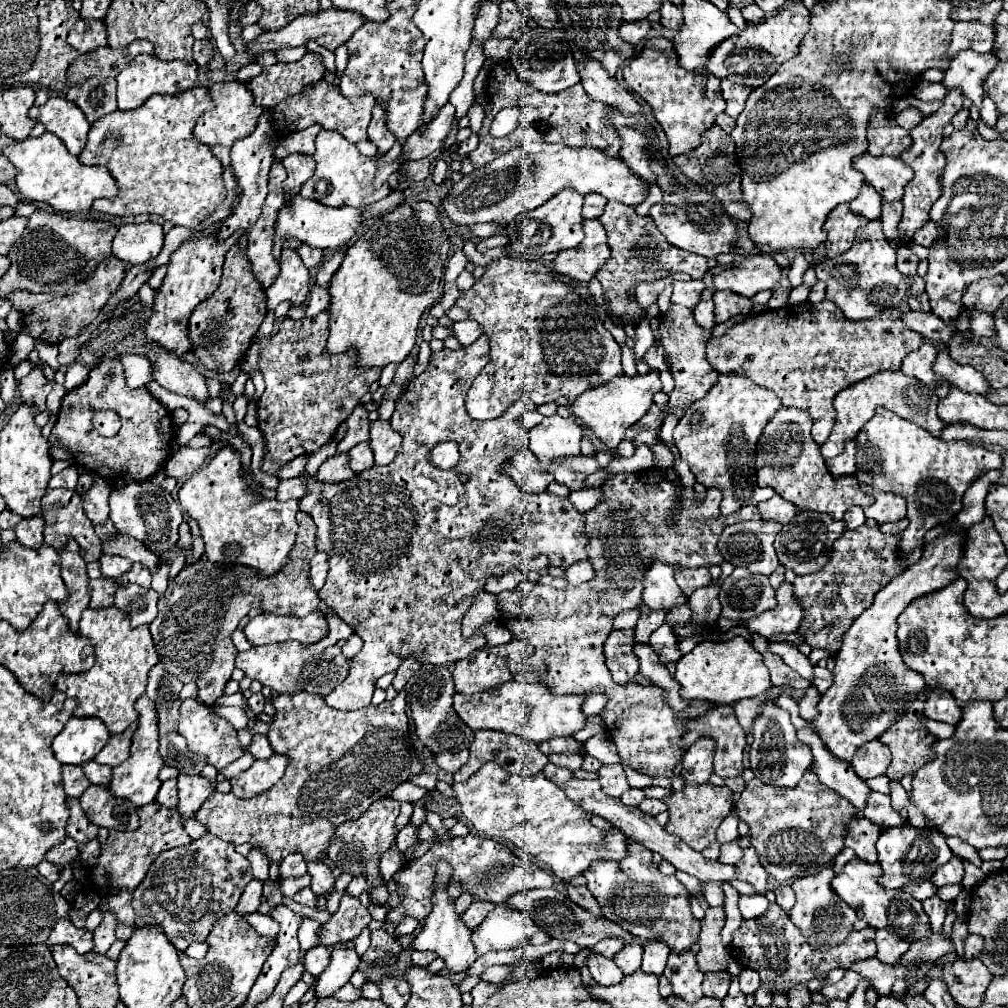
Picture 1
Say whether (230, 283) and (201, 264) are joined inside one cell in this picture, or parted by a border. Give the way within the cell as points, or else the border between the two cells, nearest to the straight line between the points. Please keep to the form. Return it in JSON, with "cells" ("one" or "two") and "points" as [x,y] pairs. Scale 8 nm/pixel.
{"cells":"two","points":[[192,353],[194,345],[189,337],[190,316],[199,303],[207,300],[219,288],[225,255],[235,243],[238,243]]}

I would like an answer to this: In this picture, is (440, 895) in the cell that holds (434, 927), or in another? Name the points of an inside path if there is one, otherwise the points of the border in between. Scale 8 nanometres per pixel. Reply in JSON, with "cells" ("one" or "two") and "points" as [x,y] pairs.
{"cells":"one","points":[[438,911]]}

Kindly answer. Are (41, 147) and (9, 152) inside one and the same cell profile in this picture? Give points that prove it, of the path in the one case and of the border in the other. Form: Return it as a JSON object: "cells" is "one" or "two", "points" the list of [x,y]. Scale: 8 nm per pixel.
{"cells":"one","points":[[25,158]]}

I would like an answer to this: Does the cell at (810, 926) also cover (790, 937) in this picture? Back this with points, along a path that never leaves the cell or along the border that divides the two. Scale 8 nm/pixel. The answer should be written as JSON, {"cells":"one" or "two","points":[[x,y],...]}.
{"cells":"two","points":[[789,914],[791,921],[798,927],[798,930],[801,930],[806,940],[816,950],[840,945],[848,938],[849,933],[854,930]]}

